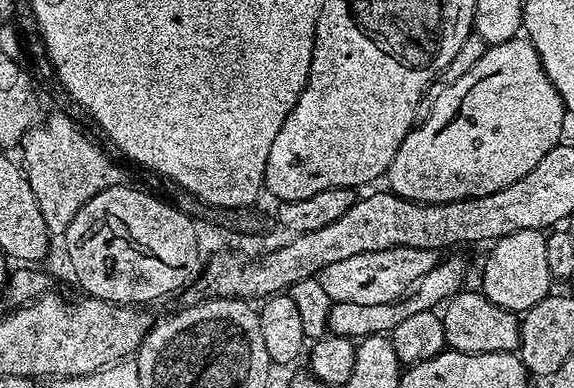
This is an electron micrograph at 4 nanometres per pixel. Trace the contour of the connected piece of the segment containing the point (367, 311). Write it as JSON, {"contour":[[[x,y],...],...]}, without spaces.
{"contour":[[[461,253],[446,254],[437,266],[432,267],[423,277],[419,277],[419,281],[415,281],[407,288],[402,298],[390,303],[383,305],[355,305],[355,301],[334,303],[329,314],[329,331],[354,341],[360,341],[372,335],[388,336],[400,323],[407,321],[407,317],[415,317],[415,313],[427,313],[440,308],[466,286],[465,274],[468,273],[469,267],[465,264],[464,257],[457,254]]]}

